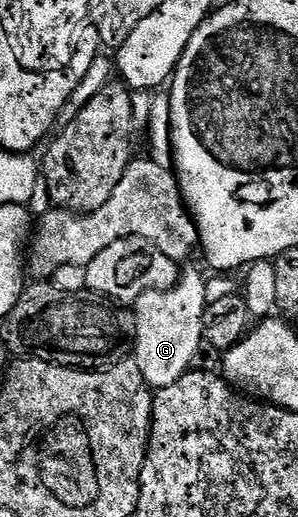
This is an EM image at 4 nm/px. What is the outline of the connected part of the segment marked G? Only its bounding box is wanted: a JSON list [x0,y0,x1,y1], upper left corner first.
[134,269,206,391]

